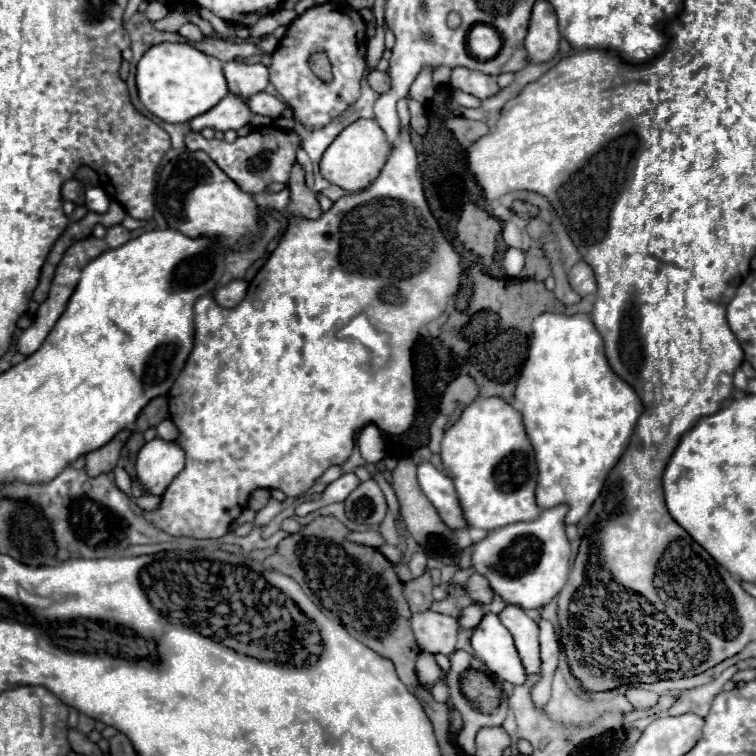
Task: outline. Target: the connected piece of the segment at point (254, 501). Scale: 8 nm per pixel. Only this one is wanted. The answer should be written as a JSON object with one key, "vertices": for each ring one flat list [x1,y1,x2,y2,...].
{"vertices":[[258,488,258,490,254,490,254,492,250,494,248,508,250,508,250,510,254,510,254,512,258,512,260,508,264,508,264,506,266,506,268,498,270,498,270,492,268,492,266,488]]}

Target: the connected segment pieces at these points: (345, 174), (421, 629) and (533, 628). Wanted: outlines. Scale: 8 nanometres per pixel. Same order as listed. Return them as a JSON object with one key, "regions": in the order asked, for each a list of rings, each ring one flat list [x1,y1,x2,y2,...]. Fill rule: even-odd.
{"regions":[[[364,118,356,120,350,126,346,126,336,136,336,140,328,146,328,150,322,156,320,174,328,182,344,188,346,192,360,192,360,190,368,188,378,178,378,174,382,172,382,168,384,168,384,164,392,152,392,148,394,146,388,142,386,134,382,132,382,128,378,126,376,120,364,120]],[[432,610,424,614,412,614,412,628,416,640,424,652,450,655,455,651,460,624,452,616,442,616]],[[508,604,500,614,500,622,510,630,514,636,516,650,522,658,522,664,528,674,540,672,540,642,538,642,538,624,522,610,520,606]]]}

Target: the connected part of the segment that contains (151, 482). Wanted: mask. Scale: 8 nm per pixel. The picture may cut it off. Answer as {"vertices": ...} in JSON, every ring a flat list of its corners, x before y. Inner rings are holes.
{"vertices":[[154,438,142,446,136,460,138,482,150,494,162,496,170,482,184,470,186,454,176,442]]}

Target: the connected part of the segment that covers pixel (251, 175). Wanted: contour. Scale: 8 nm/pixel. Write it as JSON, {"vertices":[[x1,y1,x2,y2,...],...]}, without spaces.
{"vertices":[[278,126,256,128,248,136,242,136,240,140,234,140,234,142,206,140,198,132,188,132,184,142,186,142,188,150,206,152,226,172,226,176,232,178,248,194,264,192,264,188,270,182,286,184,290,178,290,172,296,164,296,152,302,146,300,134,296,134,294,130,280,130]]}

